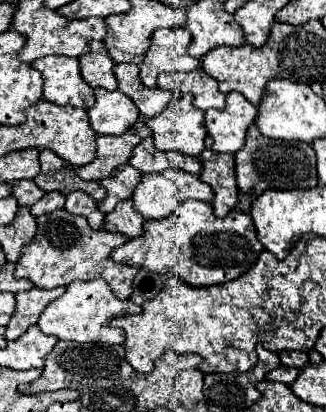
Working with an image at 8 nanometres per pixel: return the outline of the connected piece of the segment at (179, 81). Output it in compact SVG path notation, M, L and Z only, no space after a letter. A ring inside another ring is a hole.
M201 67L189 73L161 73L157 87L169 89L173 93L181 91L193 95L193 103L201 111L225 107L225 95L219 91L215 79L209 77Z

